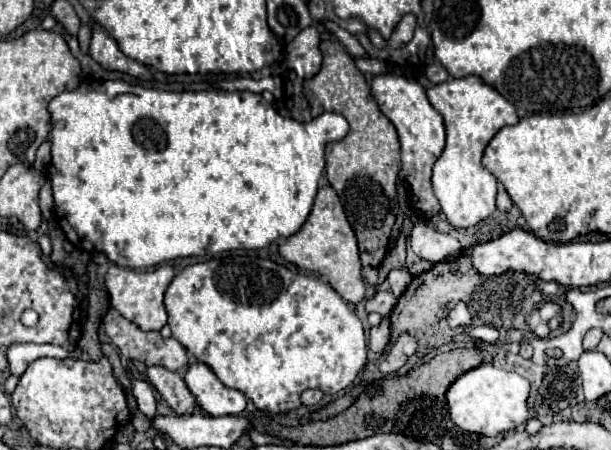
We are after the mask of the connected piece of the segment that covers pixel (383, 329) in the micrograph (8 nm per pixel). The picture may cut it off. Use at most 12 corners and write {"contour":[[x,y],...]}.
{"contour":[[390,318],[370,328],[368,348],[382,354],[390,342]]}

